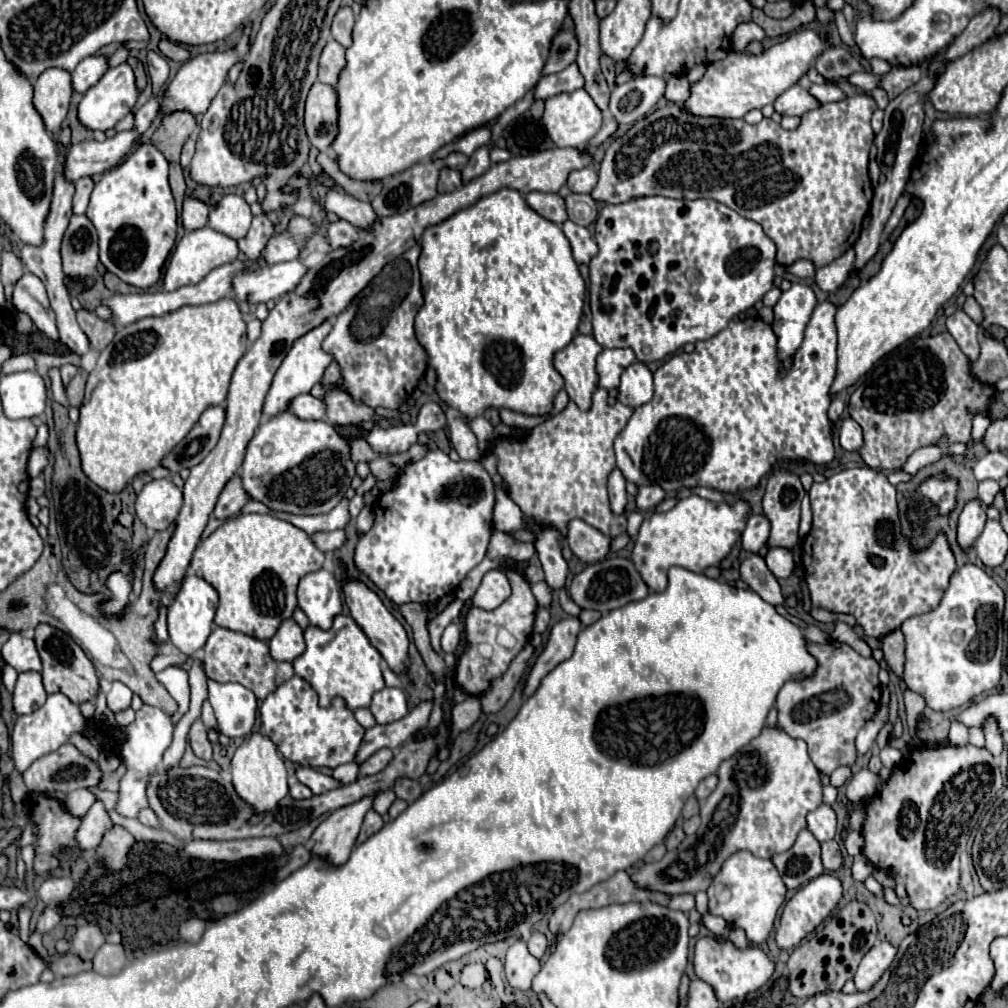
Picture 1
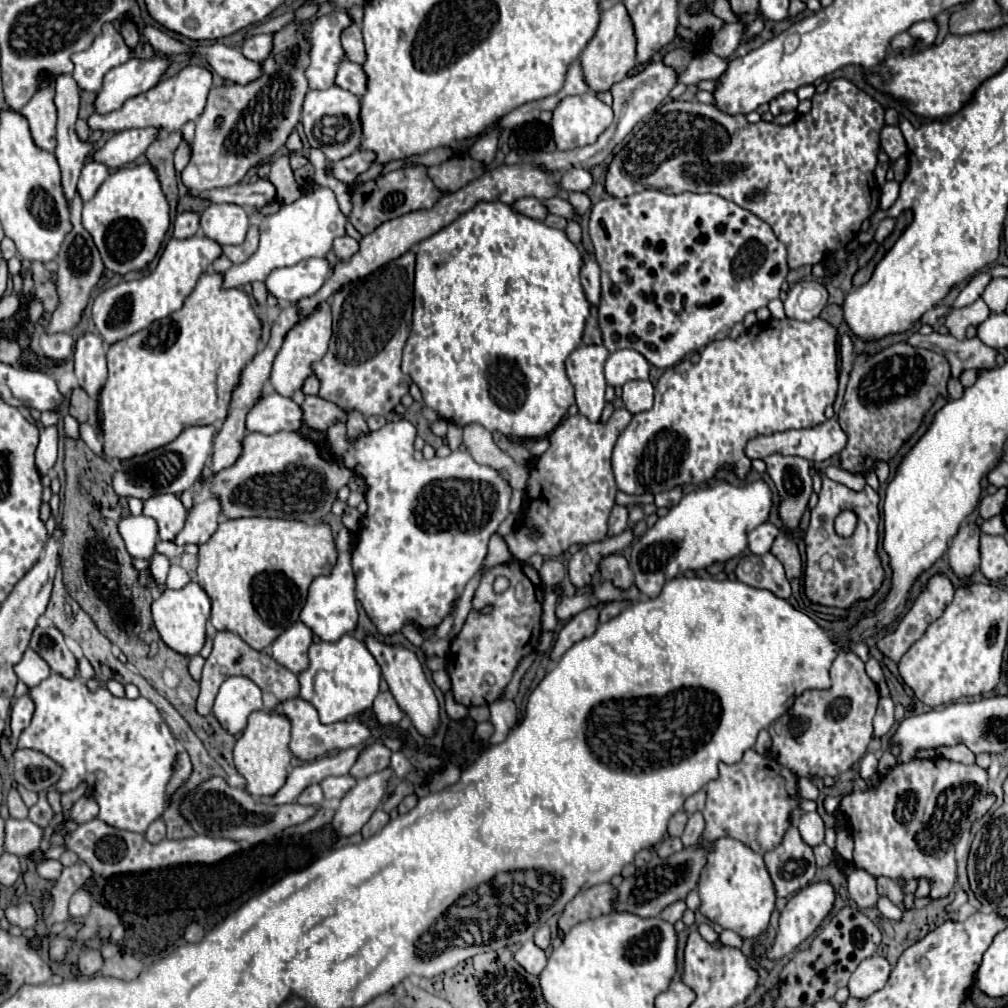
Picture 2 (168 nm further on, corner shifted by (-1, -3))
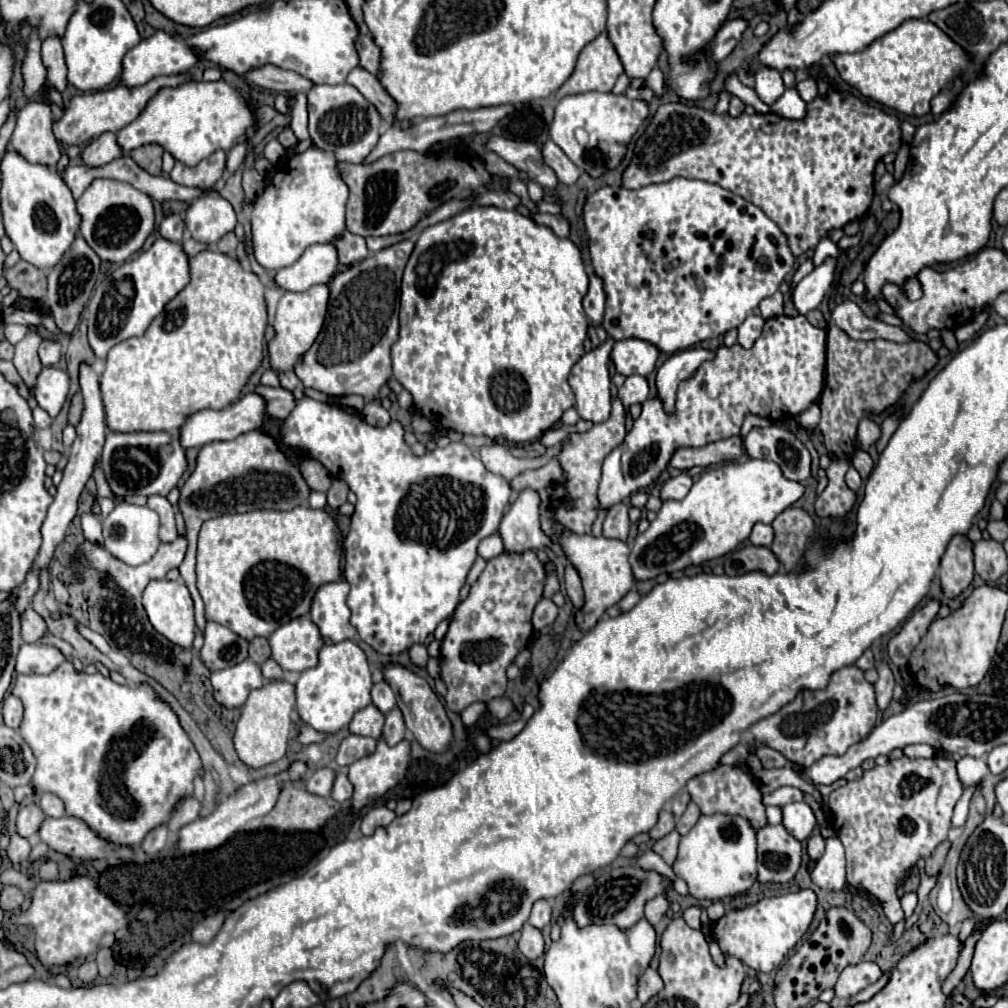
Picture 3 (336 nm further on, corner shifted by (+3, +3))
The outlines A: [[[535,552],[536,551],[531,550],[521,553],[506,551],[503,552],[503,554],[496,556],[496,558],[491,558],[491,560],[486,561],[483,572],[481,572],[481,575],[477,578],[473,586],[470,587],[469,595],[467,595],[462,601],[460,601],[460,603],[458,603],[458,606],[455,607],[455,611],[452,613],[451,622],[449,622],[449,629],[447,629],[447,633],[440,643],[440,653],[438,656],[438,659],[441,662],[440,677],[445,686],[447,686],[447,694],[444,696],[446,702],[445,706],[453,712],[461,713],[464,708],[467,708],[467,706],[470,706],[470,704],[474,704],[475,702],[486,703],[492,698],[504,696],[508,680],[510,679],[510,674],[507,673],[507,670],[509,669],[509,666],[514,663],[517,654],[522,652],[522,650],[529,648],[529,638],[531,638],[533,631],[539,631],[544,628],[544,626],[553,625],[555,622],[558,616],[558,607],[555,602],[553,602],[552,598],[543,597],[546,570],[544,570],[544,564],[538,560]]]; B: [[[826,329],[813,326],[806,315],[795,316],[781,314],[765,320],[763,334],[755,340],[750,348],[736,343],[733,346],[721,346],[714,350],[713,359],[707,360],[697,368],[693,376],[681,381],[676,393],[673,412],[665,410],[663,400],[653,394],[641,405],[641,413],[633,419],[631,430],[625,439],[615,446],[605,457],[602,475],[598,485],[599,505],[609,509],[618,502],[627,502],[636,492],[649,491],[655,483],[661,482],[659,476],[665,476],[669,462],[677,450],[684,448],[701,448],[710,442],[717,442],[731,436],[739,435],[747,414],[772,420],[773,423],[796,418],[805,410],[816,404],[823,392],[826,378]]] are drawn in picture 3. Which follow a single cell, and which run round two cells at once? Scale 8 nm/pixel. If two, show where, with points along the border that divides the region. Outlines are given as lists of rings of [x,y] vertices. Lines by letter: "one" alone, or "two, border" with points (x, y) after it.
A: two, border (542, 596), (532, 611), (531, 623), (534, 630)
B: one

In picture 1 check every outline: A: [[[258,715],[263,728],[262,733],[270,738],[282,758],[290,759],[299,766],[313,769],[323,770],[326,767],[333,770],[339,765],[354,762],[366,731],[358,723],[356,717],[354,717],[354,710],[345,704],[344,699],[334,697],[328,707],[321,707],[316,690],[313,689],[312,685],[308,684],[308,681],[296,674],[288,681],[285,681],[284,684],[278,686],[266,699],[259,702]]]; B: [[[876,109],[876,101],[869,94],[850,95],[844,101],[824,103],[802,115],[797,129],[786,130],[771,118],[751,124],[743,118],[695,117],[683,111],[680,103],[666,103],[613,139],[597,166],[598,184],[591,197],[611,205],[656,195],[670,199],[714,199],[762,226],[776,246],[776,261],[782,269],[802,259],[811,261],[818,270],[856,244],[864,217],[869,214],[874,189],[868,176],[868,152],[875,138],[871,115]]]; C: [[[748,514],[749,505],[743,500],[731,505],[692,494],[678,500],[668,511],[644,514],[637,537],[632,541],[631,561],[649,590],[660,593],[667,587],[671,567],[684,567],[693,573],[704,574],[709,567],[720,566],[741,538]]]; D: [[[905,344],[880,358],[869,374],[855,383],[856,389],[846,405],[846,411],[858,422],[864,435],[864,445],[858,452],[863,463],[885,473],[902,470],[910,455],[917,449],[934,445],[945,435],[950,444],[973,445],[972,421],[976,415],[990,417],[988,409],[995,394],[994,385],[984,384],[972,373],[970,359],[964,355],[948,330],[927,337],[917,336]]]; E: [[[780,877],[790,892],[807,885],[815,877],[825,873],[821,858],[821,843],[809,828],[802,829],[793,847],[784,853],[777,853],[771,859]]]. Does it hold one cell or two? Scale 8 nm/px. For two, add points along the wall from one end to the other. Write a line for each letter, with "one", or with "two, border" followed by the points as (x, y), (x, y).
A: one
B: one
C: one
D: one
E: one

